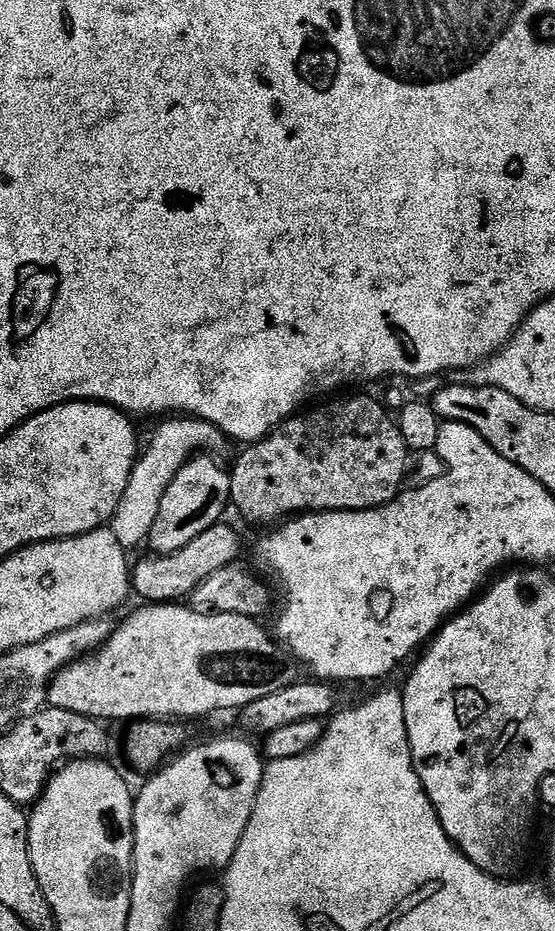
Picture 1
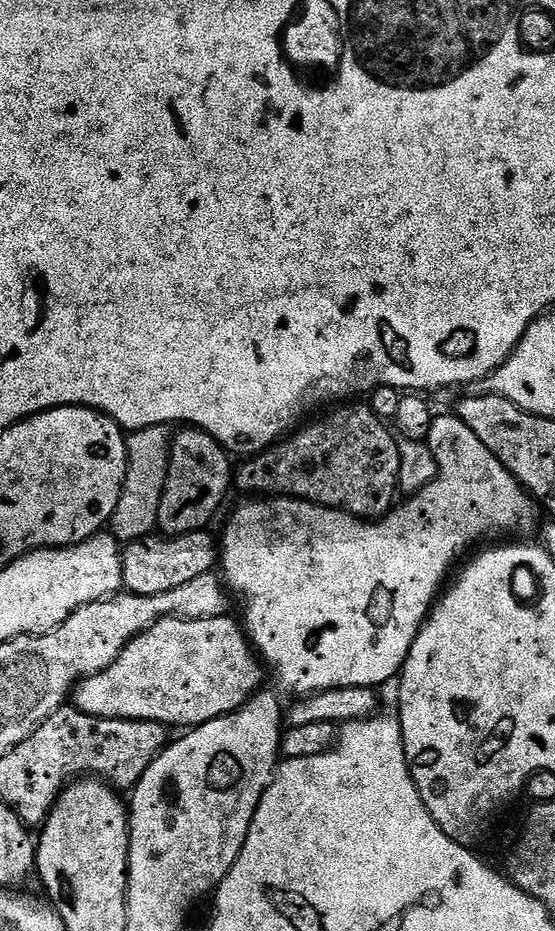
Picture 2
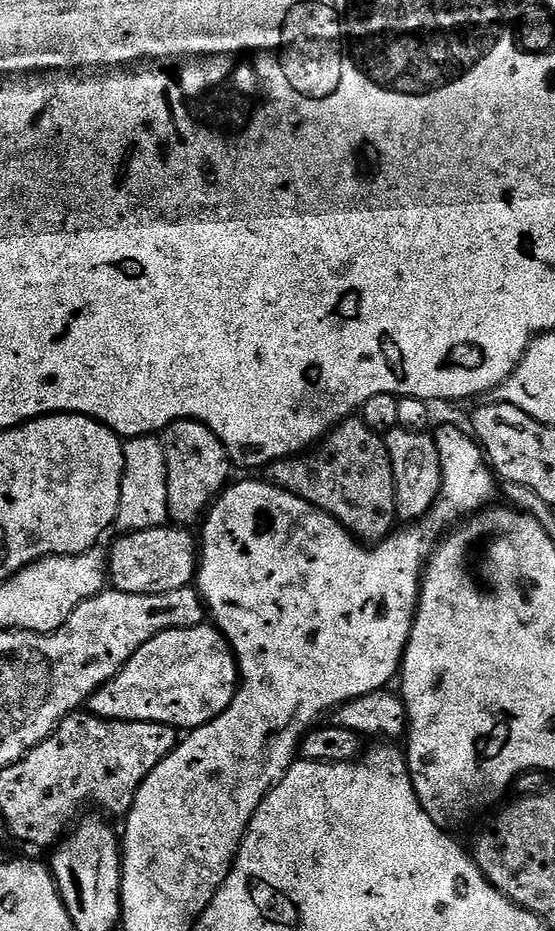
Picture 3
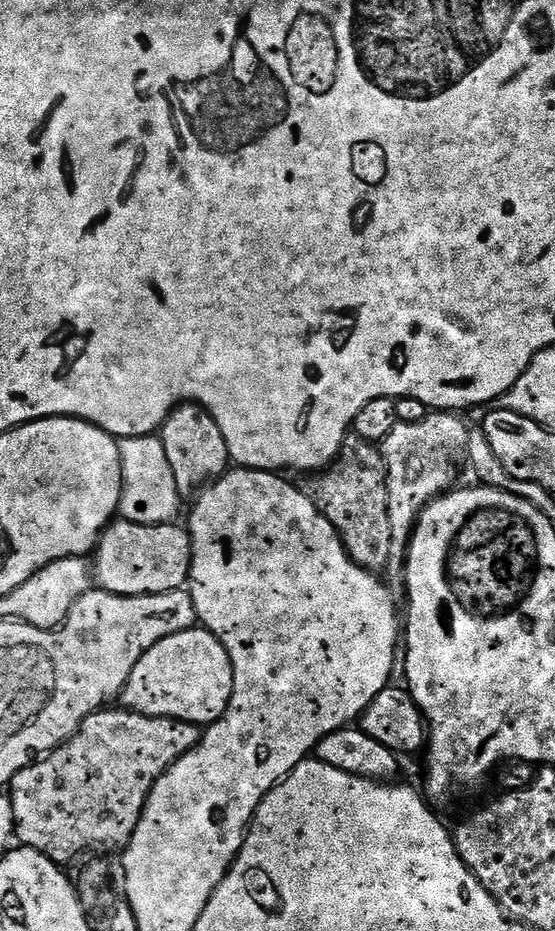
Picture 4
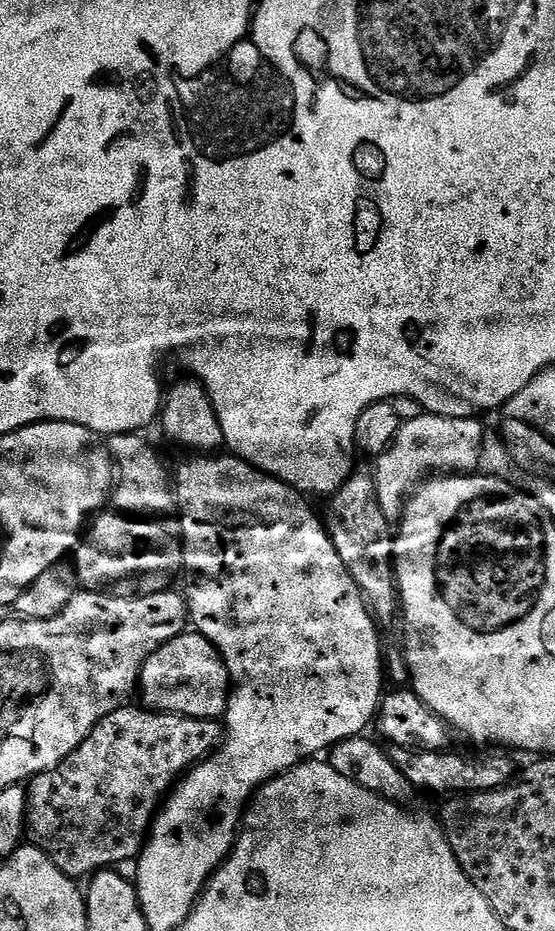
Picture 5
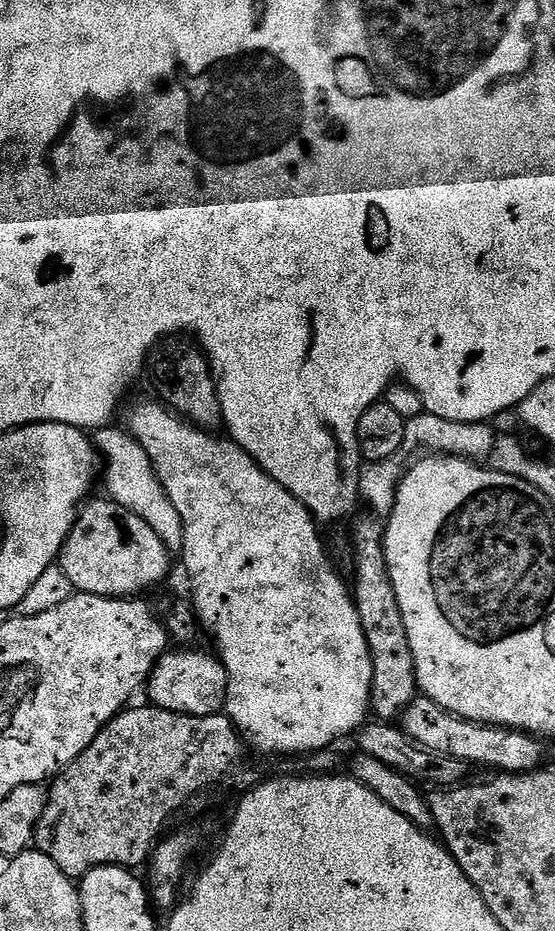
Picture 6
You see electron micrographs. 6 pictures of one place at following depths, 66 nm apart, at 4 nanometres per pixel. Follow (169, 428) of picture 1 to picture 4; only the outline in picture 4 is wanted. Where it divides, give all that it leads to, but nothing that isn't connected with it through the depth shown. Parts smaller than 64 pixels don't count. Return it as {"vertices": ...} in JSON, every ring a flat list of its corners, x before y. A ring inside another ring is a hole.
{"vertices":[[157,435,138,438,121,437,118,442,119,458,123,466,123,494,119,515,127,522,138,525,162,525,173,523,178,517,181,493,171,481,166,450]]}

